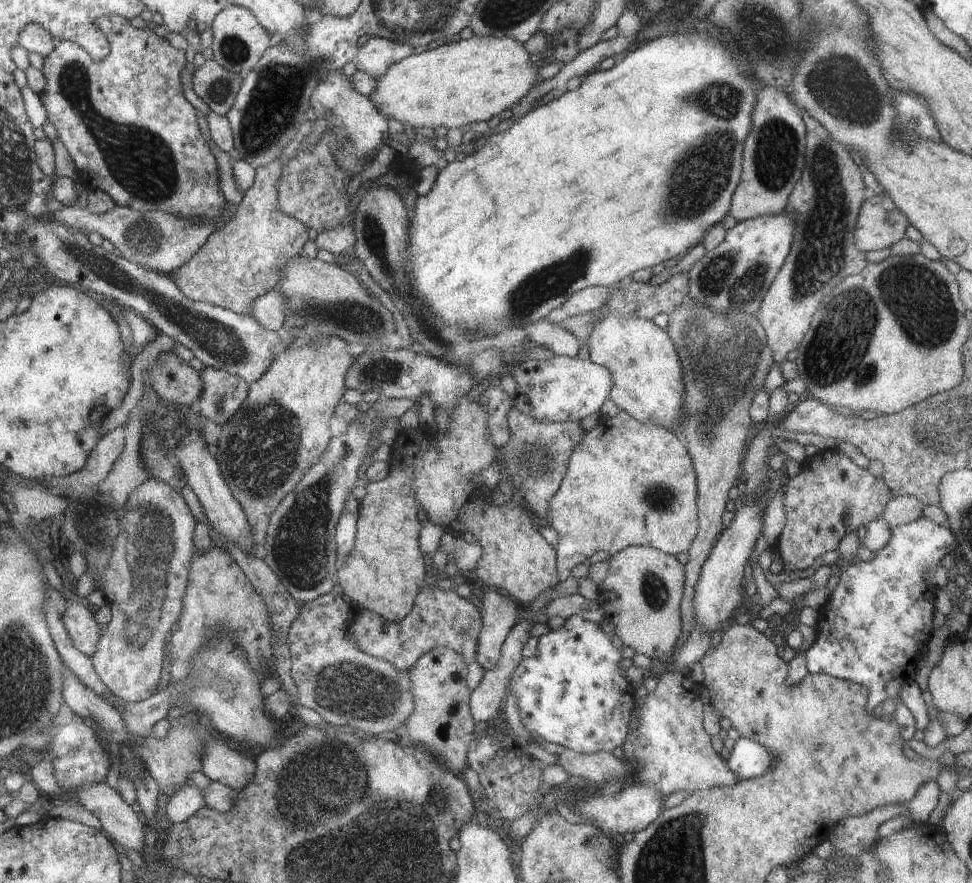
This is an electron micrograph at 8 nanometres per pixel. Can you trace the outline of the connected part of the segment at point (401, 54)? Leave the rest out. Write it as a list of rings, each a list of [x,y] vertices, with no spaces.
[[[371,37],[363,46],[358,46],[355,65],[358,71],[365,72],[375,79],[385,75],[391,64],[414,54],[414,49],[398,41]]]

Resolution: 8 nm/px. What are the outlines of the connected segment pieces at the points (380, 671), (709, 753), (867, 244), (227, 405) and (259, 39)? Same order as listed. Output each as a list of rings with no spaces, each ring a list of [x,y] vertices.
[[[338,584],[325,595],[299,604],[299,615],[290,625],[287,643],[291,654],[291,675],[302,706],[312,709],[327,724],[338,729],[351,729],[360,735],[378,736],[403,727],[414,712],[413,682],[408,671],[398,670],[380,657],[366,654],[352,639],[349,629],[357,620],[357,610]]]
[[[674,671],[659,676],[653,692],[636,706],[637,727],[629,729],[621,746],[622,760],[632,768],[626,783],[653,787],[661,797],[673,792],[696,792],[714,787],[731,787],[740,779],[728,768],[711,743],[703,727],[701,684],[695,683],[687,671]]]
[[[888,195],[872,196],[861,204],[853,246],[864,254],[890,248],[905,237],[909,225],[907,216]]]
[[[206,366],[199,375],[203,391],[199,399],[191,404],[191,409],[223,425],[243,405],[249,386],[245,380],[222,369]]]
[[[229,4],[223,8],[213,20],[212,34],[213,43],[211,45],[214,55],[213,60],[230,72],[244,75],[253,70],[260,57],[272,45],[272,38],[266,32],[257,18],[247,8]]]

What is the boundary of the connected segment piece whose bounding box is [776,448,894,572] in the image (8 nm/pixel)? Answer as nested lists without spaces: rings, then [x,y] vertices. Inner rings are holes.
[[[835,448],[807,457],[800,474],[789,479],[783,496],[786,524],[776,546],[783,560],[783,572],[812,566],[817,556],[822,556],[827,551],[837,550],[844,536],[855,534],[860,526],[866,527],[869,522],[882,517],[885,506],[891,498],[894,498],[894,495],[882,478],[877,479],[868,468],[856,465]]]

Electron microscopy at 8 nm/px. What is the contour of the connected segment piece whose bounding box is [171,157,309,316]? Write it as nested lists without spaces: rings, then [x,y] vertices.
[[[280,157],[276,159],[272,164],[270,164],[267,168],[259,168],[255,170],[255,181],[246,194],[243,197],[242,202],[238,206],[235,206],[234,216],[223,226],[220,227],[220,230],[215,230],[210,234],[208,240],[202,245],[202,248],[196,253],[190,262],[187,262],[185,265],[182,265],[178,270],[171,275],[174,284],[187,296],[190,297],[192,300],[195,301],[202,301],[202,302],[209,302],[213,305],[218,305],[222,308],[227,308],[233,310],[235,313],[241,315],[248,315],[249,316],[249,306],[251,302],[262,296],[264,293],[268,291],[272,291],[273,288],[276,286],[277,282],[279,281],[279,268],[288,260],[288,258],[302,254],[303,246],[306,241],[308,241],[308,231],[307,226],[304,226],[299,220],[295,218],[289,217],[285,215],[279,208],[278,208],[278,185],[281,179],[281,163]]]

